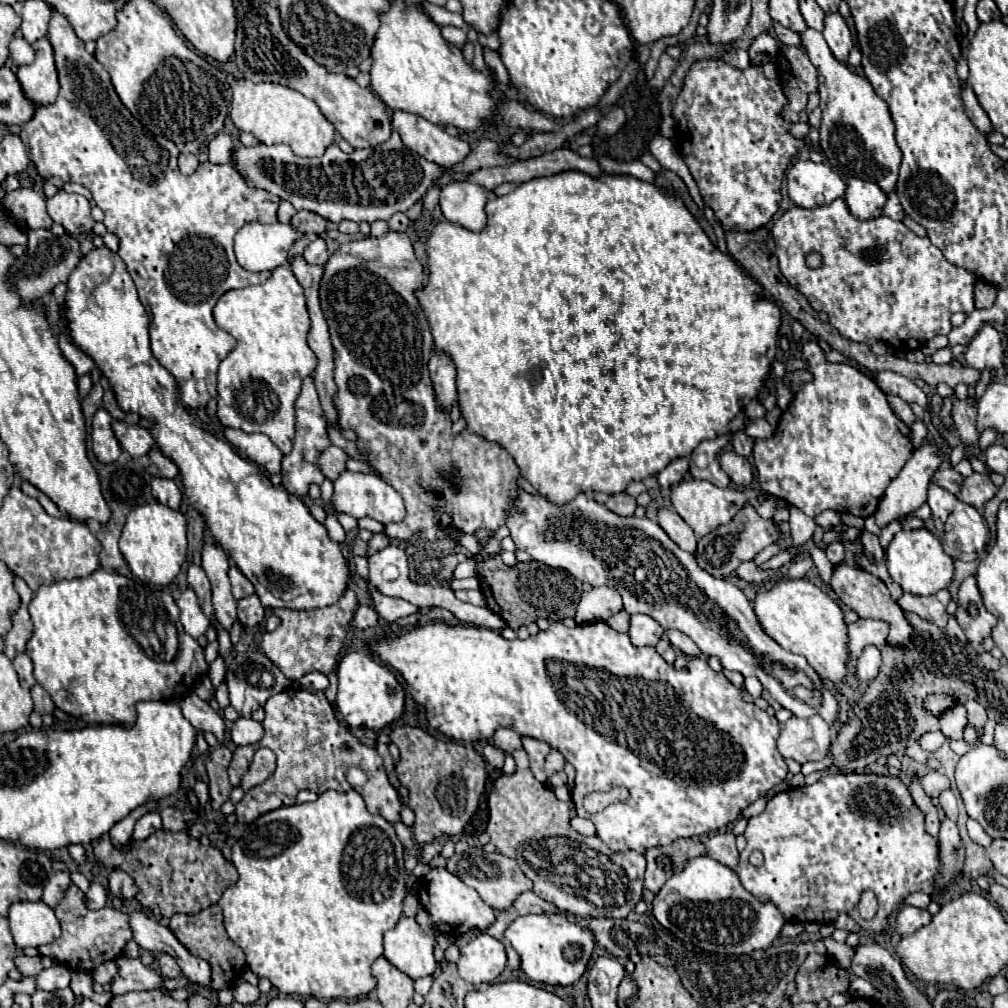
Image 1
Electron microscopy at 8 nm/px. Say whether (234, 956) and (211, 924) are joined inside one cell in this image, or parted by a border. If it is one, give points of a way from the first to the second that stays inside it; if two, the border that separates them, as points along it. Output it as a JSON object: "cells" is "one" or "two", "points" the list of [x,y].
{"cells":"one","points":[[223,939]]}

